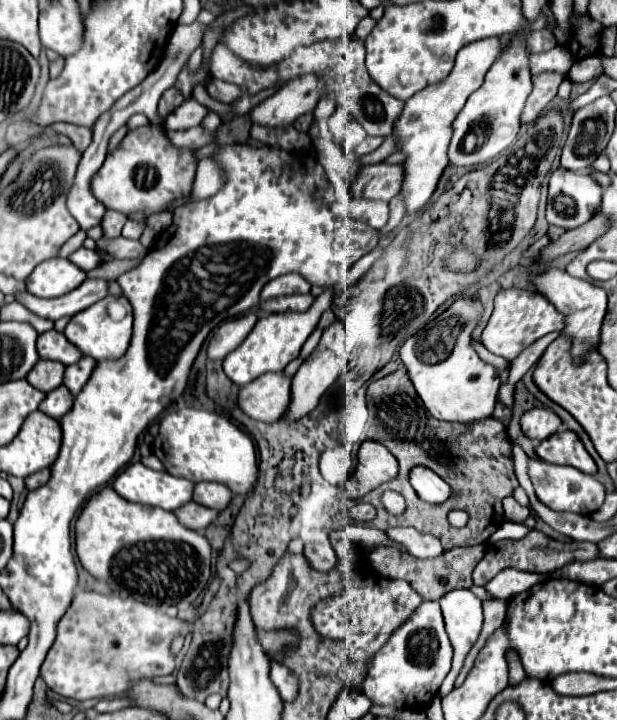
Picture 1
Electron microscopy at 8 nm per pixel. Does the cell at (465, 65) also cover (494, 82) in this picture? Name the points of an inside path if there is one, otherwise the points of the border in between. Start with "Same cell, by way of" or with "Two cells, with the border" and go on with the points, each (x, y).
Two cells, with the border (462, 109), (468, 98), (472, 95), (472, 92), (475, 92), (484, 83), (486, 72), (492, 67), (492, 64), (498, 59), (501, 52)

